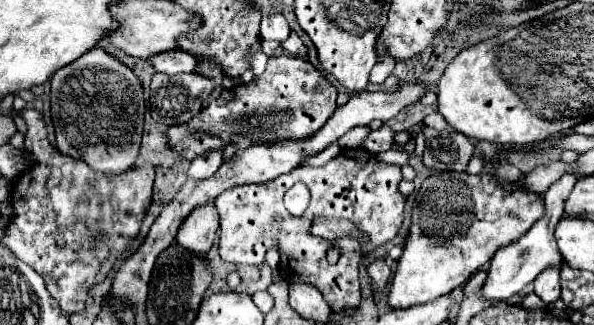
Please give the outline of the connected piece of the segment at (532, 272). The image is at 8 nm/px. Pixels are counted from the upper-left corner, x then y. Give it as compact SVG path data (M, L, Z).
M568 172L564 174L560 180L556 180L550 190L544 194L546 198L546 214L544 218L540 218L534 226L516 242L512 242L510 246L504 246L500 250L496 250L496 254L490 260L490 268L488 268L488 276L486 282L482 286L482 298L488 302L502 302L506 298L516 296L518 292L524 290L526 284L534 282L536 276L546 270L546 268L560 268L564 264L564 258L556 246L556 238L554 238L554 228L556 224L562 220L564 216L564 198L568 198L572 186L576 184L576 174Z

